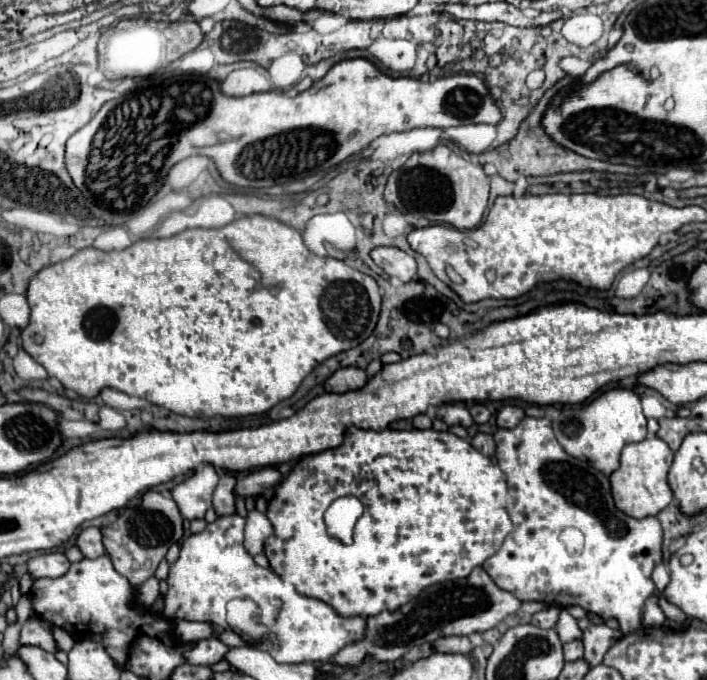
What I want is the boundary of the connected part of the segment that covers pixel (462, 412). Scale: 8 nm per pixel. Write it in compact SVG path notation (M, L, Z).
M443 404L443 406L439 406L437 418L443 420L447 426L461 424L463 428L469 428L473 424L473 418L463 404Z

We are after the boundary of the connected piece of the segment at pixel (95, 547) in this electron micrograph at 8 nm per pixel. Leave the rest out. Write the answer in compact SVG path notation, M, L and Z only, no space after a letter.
M83 528L77 536L77 548L83 552L85 558L99 558L105 554L103 542L101 542L101 530L99 528Z

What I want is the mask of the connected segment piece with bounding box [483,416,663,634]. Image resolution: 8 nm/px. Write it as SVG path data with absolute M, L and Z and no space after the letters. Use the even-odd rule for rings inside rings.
M527 416L511 430L499 428L493 438L497 444L495 456L499 468L507 476L507 510L515 528L505 538L503 546L489 560L485 560L485 572L499 588L513 592L523 602L539 600L559 608L577 604L587 612L601 616L603 622L615 618L621 624L623 634L641 628L643 602L655 592L651 572L661 562L663 532L659 520L655 516L637 520L615 510L609 478L603 472L595 470L589 462L569 456L557 442L547 418ZM569 526L581 530L585 538L581 546L571 546L569 542L561 540L561 532Z

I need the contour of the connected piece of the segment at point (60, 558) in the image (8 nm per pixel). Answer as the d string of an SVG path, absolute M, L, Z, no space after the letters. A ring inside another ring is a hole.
M49 552L49 554L39 554L27 562L27 572L31 578L57 578L63 576L69 570L69 560L61 552Z

